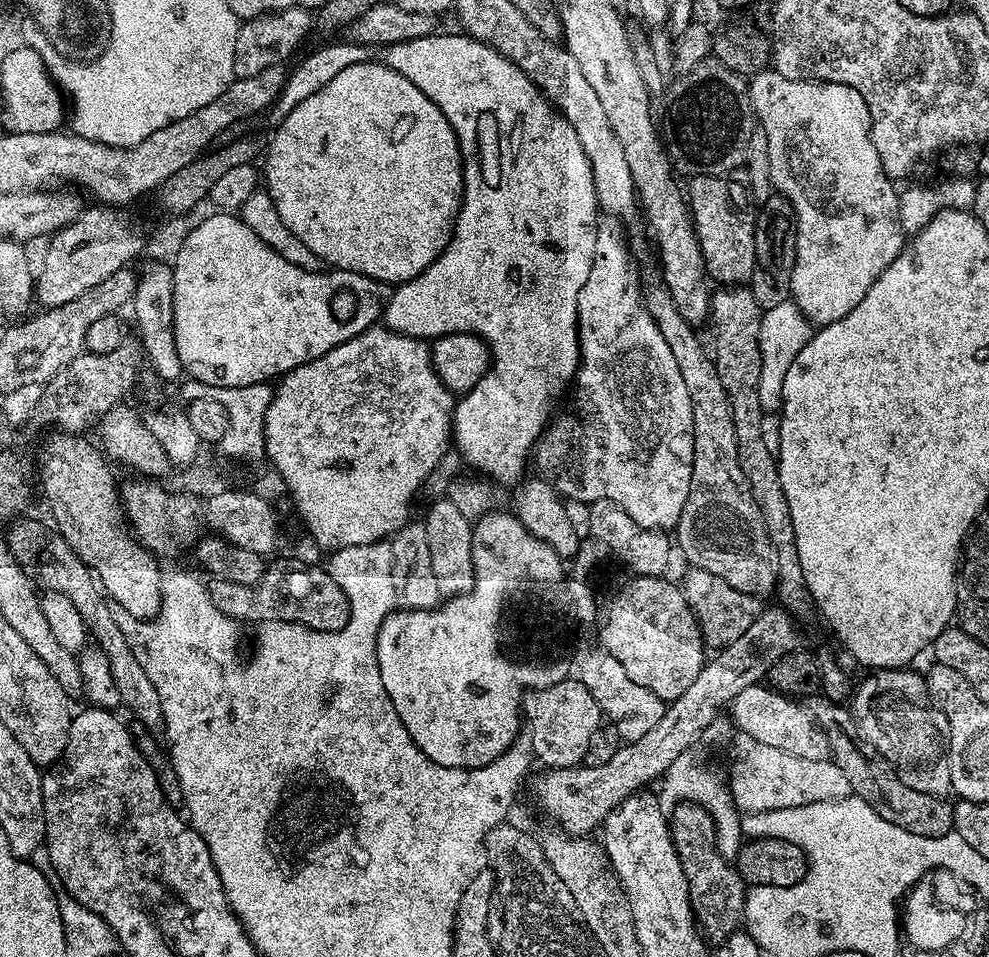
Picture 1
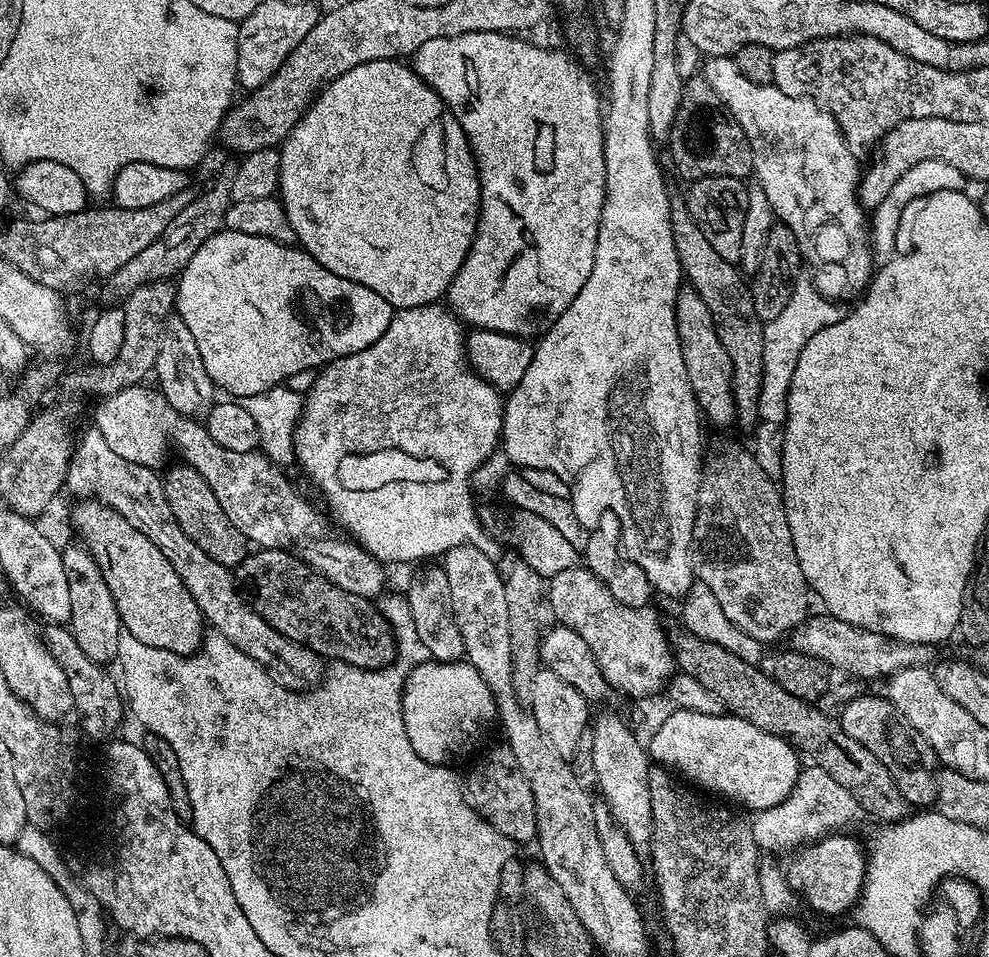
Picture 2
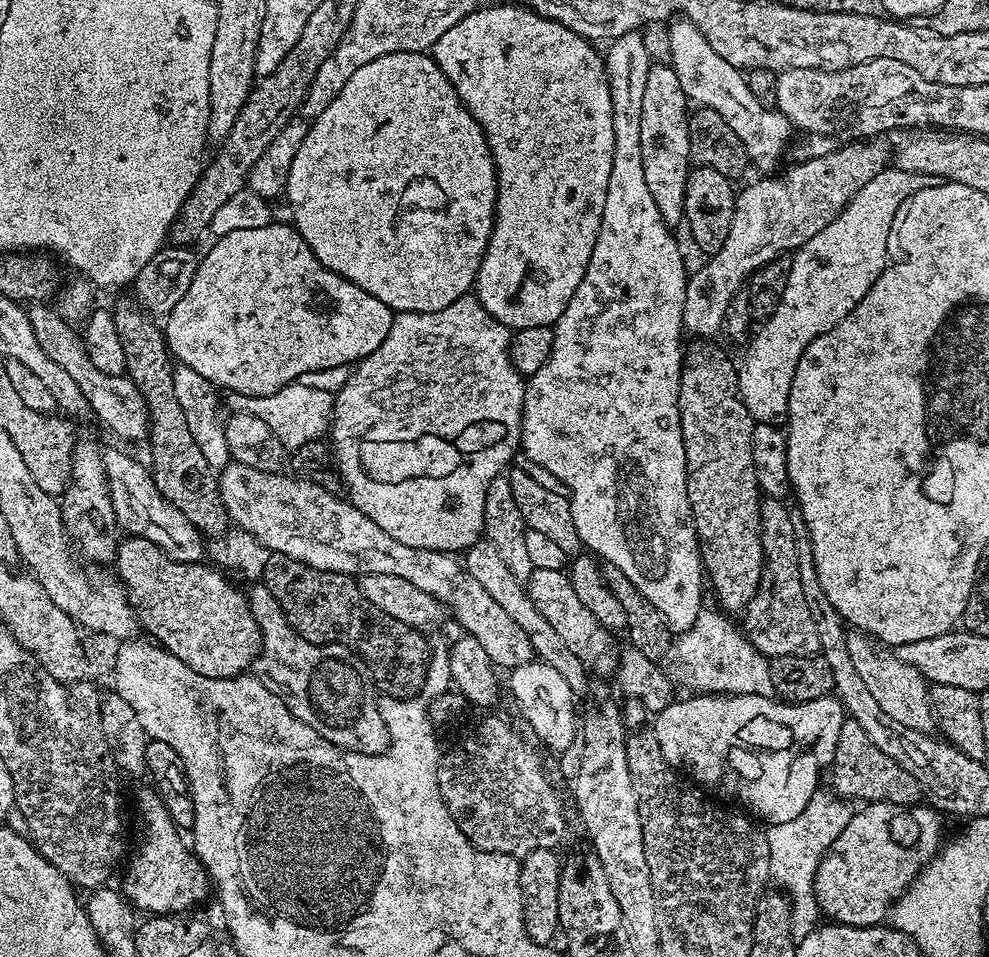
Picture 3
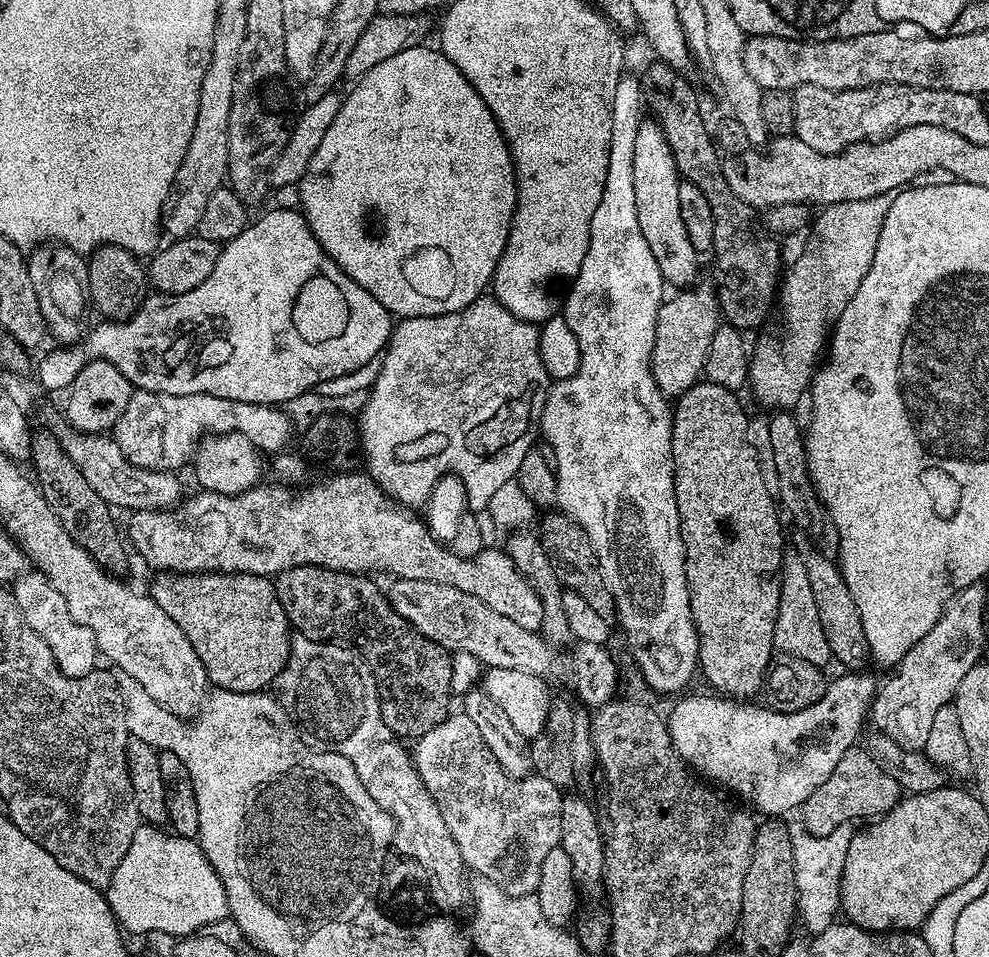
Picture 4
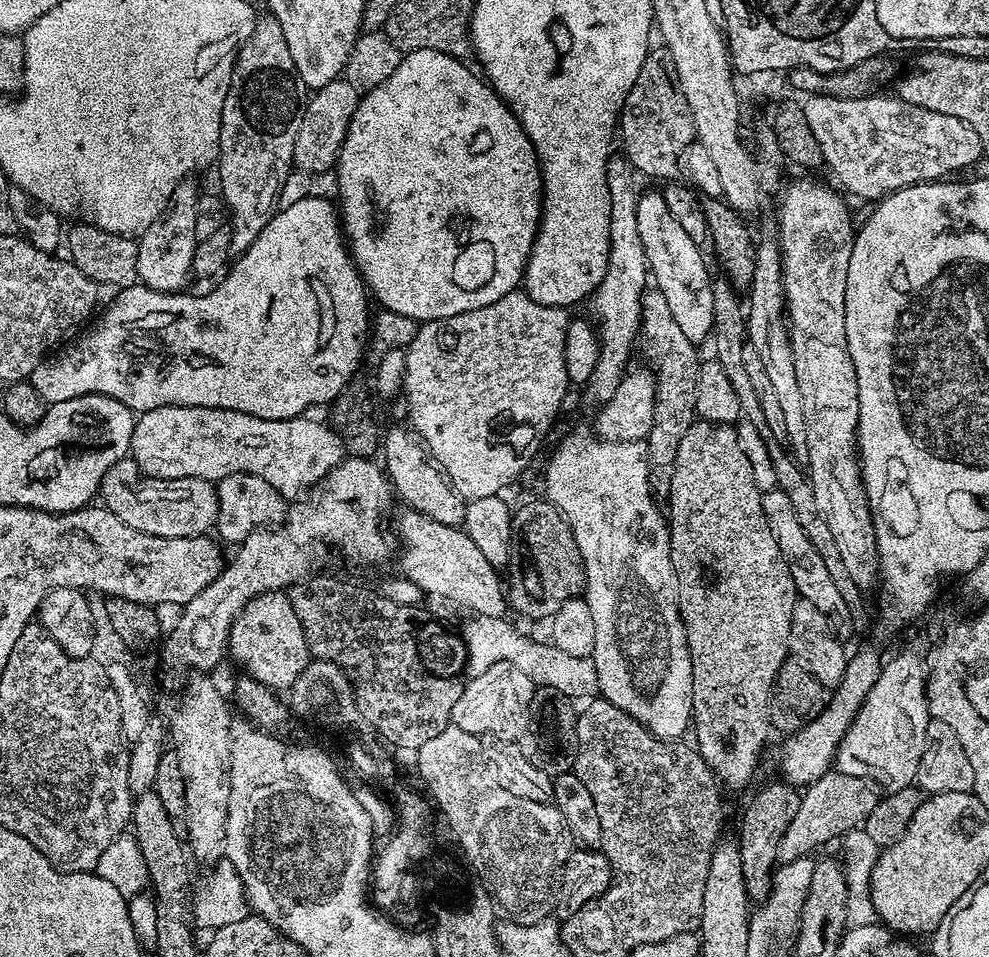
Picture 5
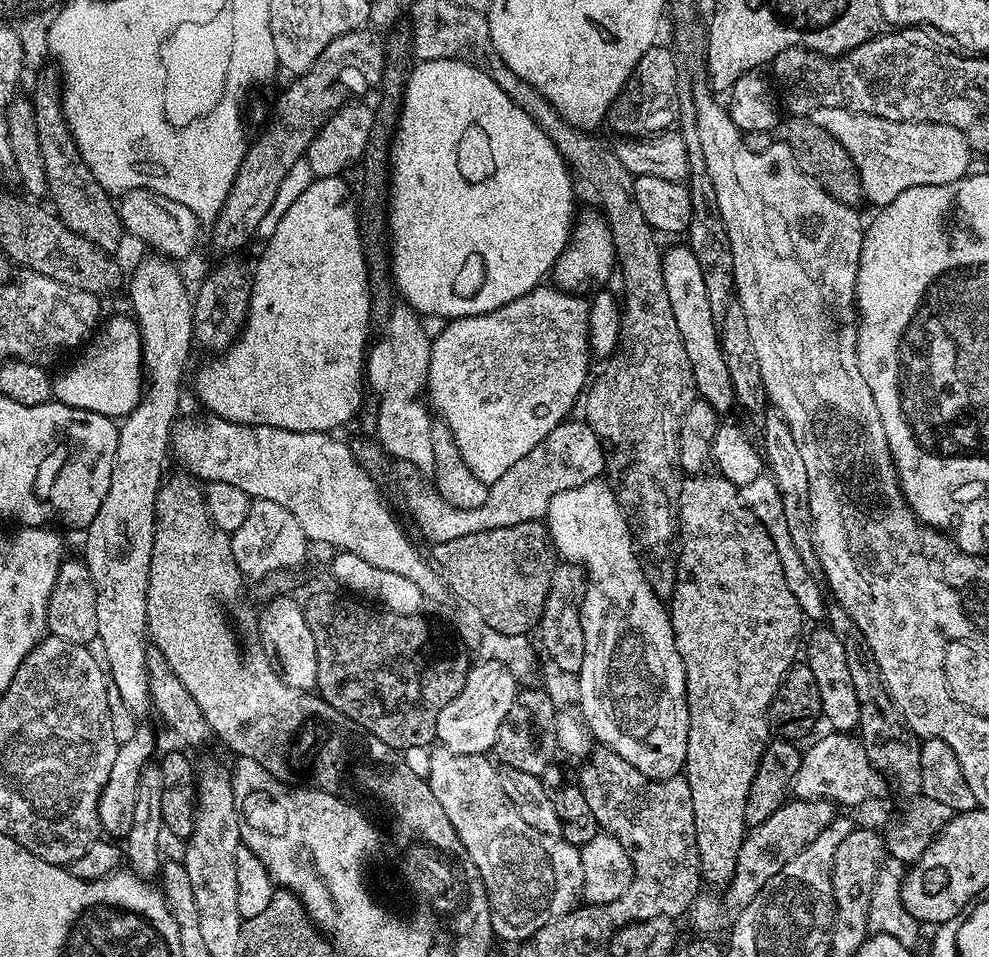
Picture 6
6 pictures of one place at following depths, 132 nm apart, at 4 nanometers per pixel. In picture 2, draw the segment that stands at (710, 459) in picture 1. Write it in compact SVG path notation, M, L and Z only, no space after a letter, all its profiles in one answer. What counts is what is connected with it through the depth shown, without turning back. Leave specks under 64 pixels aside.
M747 447L744 448L728 448L725 452L720 452L712 461L705 463L702 468L702 475L700 478L700 489L698 490L698 510L696 511L696 521L694 522L694 534L692 535L692 570L695 579L701 584L705 584L707 588L714 594L714 598L718 598L718 606L722 606L722 610L726 613L726 618L730 618L730 622L734 622L734 626L741 628L746 634L750 634L750 638L754 638L758 641L761 646L768 646L771 640L780 640L787 637L793 632L793 630L804 623L805 620L809 619L810 612L808 612L808 596L810 597L810 589L806 578L802 574L802 566L798 566L798 554L794 550L794 538L790 534L790 526L786 522L786 510L784 509L784 494L783 491L778 487L777 481L771 480L766 476L765 471L762 467L758 466L758 462L755 461L754 456Z

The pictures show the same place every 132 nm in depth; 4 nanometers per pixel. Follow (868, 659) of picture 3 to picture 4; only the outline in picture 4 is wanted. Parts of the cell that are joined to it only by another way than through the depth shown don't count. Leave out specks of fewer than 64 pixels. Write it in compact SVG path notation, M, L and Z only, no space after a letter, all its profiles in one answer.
M820 552L803 553L806 570L810 574L810 586L814 589L814 602L818 605L818 618L822 622L822 630L826 634L826 642L830 642L832 660L845 664L848 668L860 668L870 653L866 642L866 630L862 630L862 618L858 614L858 606L854 606L854 597L850 594L846 582L840 573L839 563Z

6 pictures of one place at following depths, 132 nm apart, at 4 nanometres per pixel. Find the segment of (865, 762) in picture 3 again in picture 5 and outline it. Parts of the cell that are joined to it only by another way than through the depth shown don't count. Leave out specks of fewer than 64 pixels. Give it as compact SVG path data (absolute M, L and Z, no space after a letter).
M830 770L822 778L803 789L798 814L782 834L778 856L781 861L797 860L812 854L815 848L828 844L832 839L843 838L854 828L863 825L864 820L875 808L878 793L867 784L864 776L851 776Z

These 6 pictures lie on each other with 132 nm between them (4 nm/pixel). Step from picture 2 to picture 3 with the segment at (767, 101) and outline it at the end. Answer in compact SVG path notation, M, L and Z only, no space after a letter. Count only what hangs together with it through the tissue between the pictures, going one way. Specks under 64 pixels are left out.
M677 19L667 31L670 38L670 63L689 101L700 108L709 108L725 120L725 124L741 139L751 167L760 171L757 173L775 173L788 148L788 139L794 133L791 121L775 107L754 98L754 94L750 94L745 73L730 66L726 58L714 54L714 46L706 42L704 35L689 20Z

